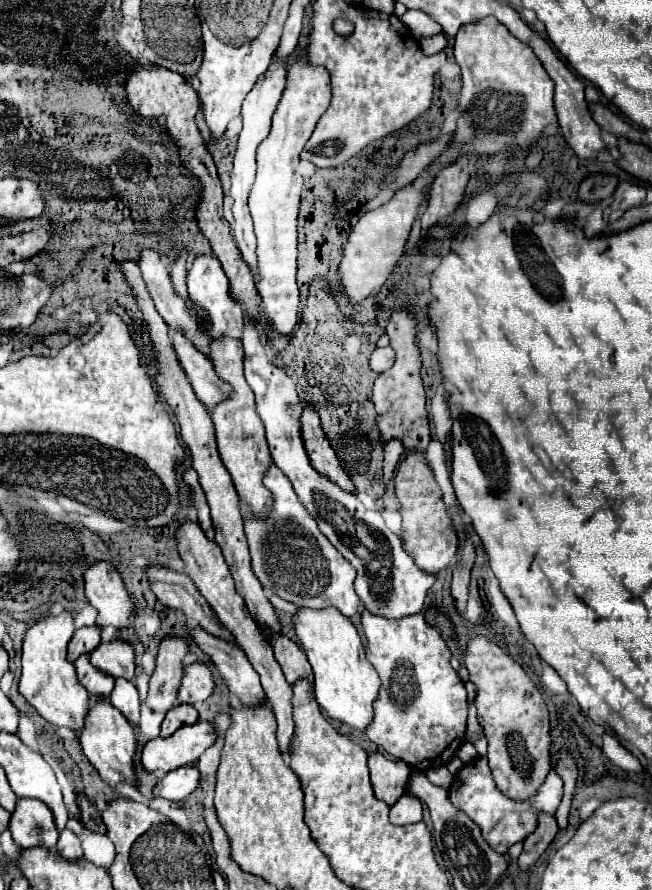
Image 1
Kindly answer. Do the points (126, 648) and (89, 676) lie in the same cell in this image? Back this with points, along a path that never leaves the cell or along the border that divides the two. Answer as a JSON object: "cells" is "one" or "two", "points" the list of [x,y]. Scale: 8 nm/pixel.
{"cells":"two","points":[[89,654],[90,663],[92,663],[94,667],[97,667],[100,671],[104,671],[104,673],[107,673],[108,675],[113,675],[115,678]]}

